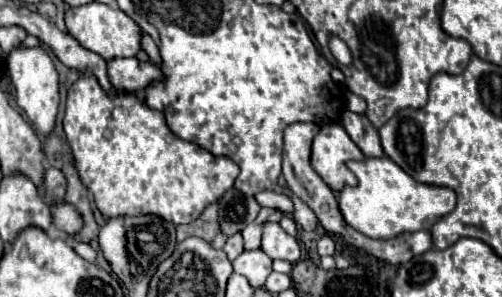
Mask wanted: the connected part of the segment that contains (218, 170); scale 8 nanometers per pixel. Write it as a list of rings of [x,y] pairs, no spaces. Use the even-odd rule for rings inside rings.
[[[94,75],[78,77],[68,89],[64,131],[72,145],[80,179],[94,195],[94,203],[106,219],[126,215],[158,215],[166,221],[190,223],[200,217],[206,205],[218,201],[236,181],[240,169],[228,157],[216,157],[190,141],[176,137],[164,119],[164,113],[150,109],[138,95],[108,95]]]

